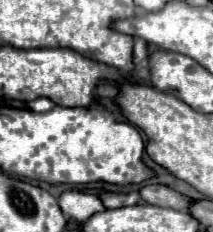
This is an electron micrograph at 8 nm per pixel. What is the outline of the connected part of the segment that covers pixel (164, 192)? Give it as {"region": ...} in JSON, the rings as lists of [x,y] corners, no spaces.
{"region":[[[148,184],[140,190],[140,196],[146,204],[152,206],[162,206],[162,208],[172,208],[172,210],[188,210],[192,206],[192,198],[170,190],[160,184]]]}

